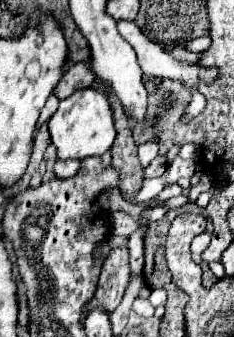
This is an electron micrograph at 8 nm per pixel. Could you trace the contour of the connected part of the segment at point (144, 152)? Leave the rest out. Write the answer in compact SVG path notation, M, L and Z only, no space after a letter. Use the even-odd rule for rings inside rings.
M152 138L152 140L138 146L138 158L140 158L142 166L148 166L152 162L152 158L158 156L158 144L160 142L156 142L156 138Z

